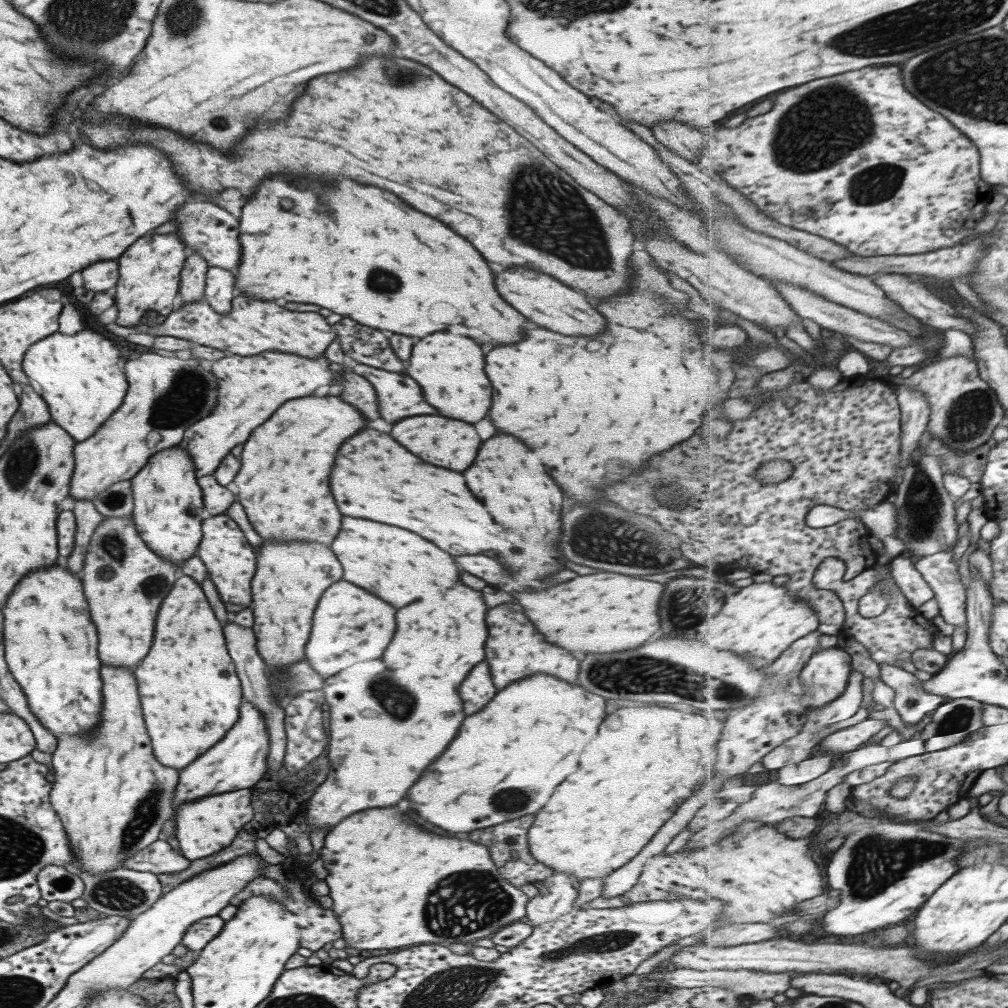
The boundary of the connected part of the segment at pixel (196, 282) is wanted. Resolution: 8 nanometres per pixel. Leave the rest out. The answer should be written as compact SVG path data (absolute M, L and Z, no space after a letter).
M195 251L188 252L180 272L176 307L199 300L204 295L206 262Z

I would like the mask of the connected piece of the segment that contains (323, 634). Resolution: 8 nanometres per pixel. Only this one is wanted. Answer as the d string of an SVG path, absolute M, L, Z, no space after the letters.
M337 580L321 594L313 612L309 638L304 646L304 656L309 661L309 666L325 680L354 663L379 658L393 636L393 616L395 608L391 608L383 600L377 600L377 596L345 580Z

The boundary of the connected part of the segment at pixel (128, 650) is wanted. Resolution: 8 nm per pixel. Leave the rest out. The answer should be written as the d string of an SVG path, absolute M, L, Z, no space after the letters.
M108 516L91 534L83 561L83 592L97 628L97 654L109 666L133 666L149 650L153 620L163 596L180 575L178 568L155 554L139 538L132 518Z

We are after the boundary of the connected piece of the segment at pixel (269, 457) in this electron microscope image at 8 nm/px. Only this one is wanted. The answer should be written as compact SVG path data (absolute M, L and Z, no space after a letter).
M307 396L307 398L297 398L281 404L273 416L257 426L247 442L243 444L243 452L239 454L241 468L237 476L233 477L233 484L239 488L237 500L243 506L249 524L253 530L269 542L287 542L287 540L313 540L313 542L323 542L325 546L331 544L335 534L339 532L341 524L341 514L331 498L327 480L329 472L335 460L337 448L345 442L345 438L353 436L357 430L365 426L363 416L353 410L351 404L345 404L337 396Z

